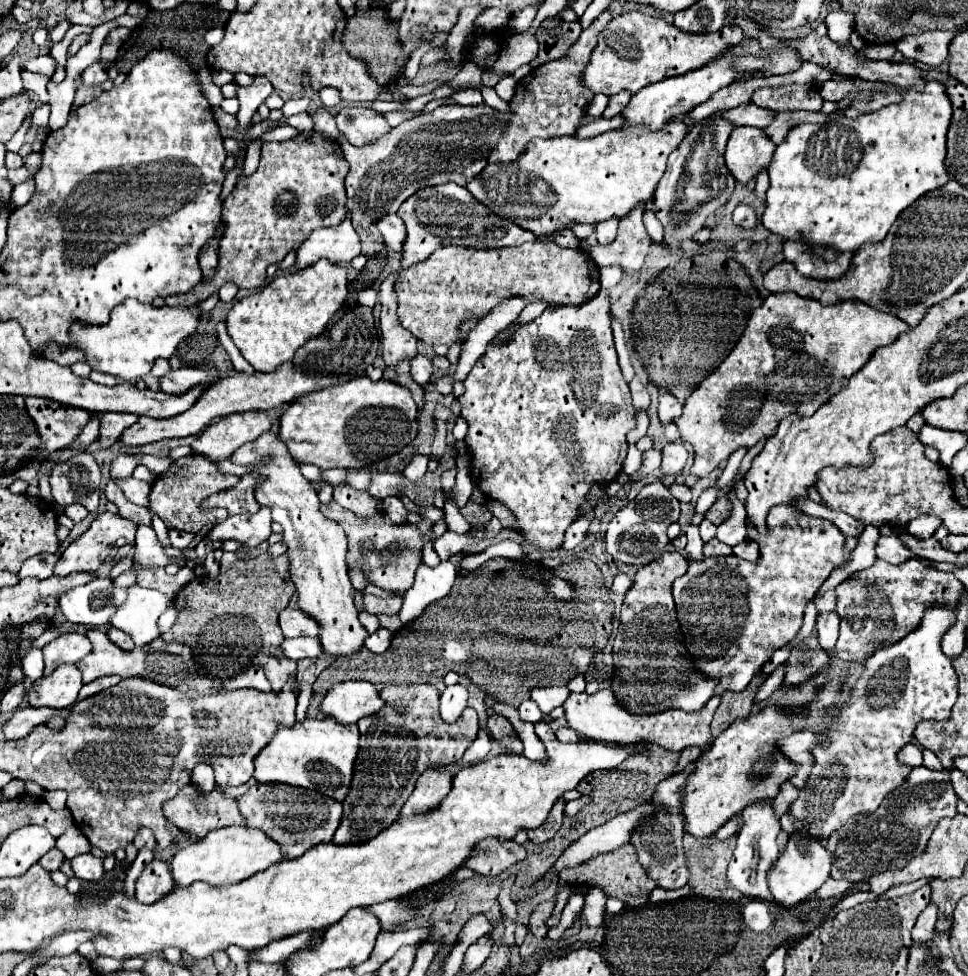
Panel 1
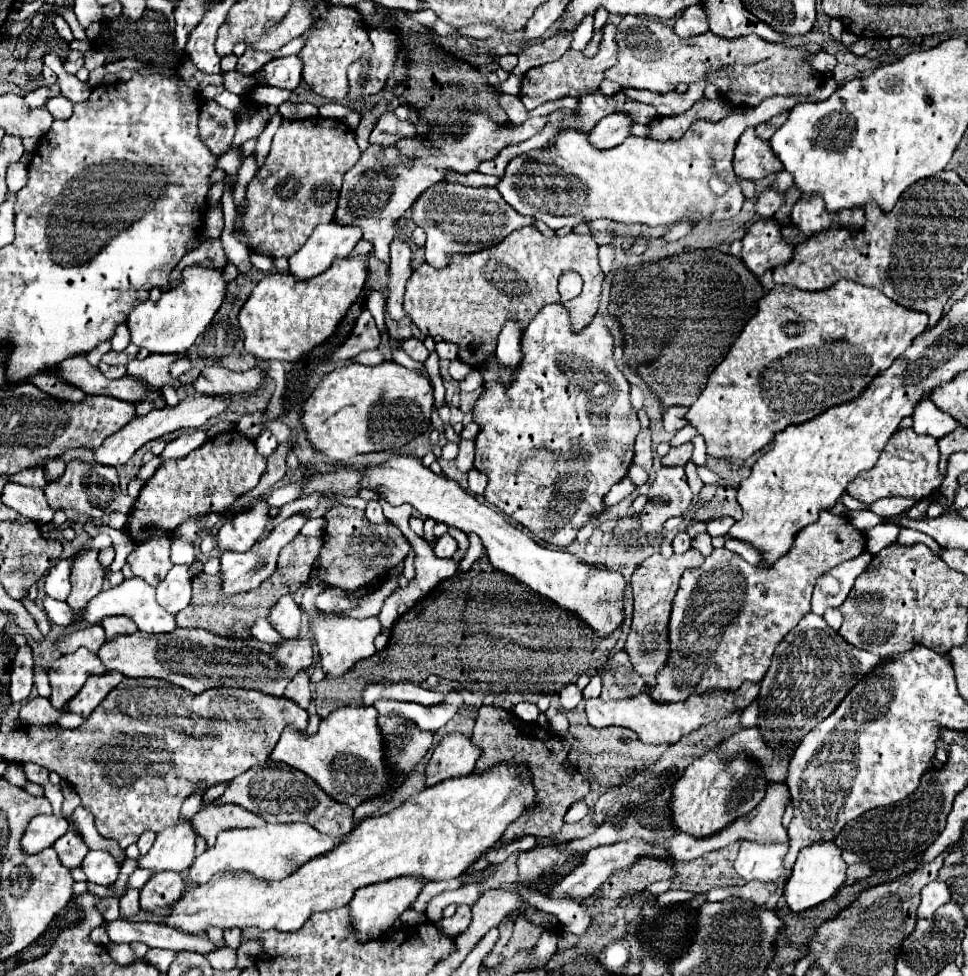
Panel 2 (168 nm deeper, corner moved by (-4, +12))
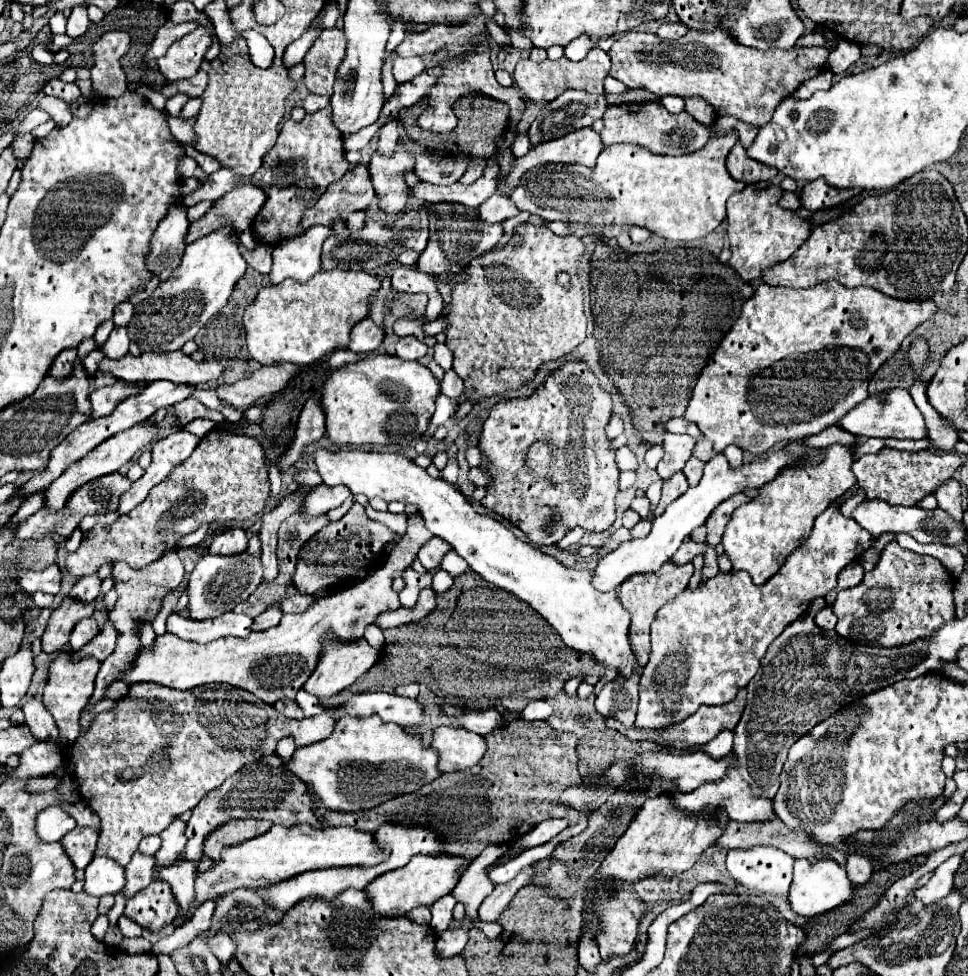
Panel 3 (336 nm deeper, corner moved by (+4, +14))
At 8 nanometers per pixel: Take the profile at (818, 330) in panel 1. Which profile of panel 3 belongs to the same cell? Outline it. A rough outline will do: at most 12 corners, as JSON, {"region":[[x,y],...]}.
{"region":[[761,284],[685,420],[757,456],[837,424],[933,300]]}

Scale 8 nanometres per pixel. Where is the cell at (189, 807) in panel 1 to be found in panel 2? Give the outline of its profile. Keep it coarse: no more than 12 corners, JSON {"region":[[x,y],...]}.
{"region":[[203,804],[191,818],[193,830],[215,844],[221,830],[263,826],[243,806]]}

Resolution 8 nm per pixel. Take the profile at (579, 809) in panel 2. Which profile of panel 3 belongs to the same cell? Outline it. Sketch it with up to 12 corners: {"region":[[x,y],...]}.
{"region":[[545,820],[529,836],[509,844],[513,852],[541,846],[563,832],[569,822]]}

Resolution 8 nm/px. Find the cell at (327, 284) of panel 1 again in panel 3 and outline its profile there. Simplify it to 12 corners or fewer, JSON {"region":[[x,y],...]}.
{"region":[[321,270],[259,290],[249,354],[309,366],[347,348],[381,282]]}

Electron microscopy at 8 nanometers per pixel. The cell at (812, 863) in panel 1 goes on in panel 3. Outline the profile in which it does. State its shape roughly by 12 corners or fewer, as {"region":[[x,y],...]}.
{"region":[[795,860],[789,902],[823,916],[853,898],[845,868]]}

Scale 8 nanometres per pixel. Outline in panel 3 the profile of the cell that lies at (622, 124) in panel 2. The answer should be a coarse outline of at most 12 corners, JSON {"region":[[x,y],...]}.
{"region":[[581,128],[513,158],[497,192],[509,196],[541,164],[593,168],[601,136]]}

